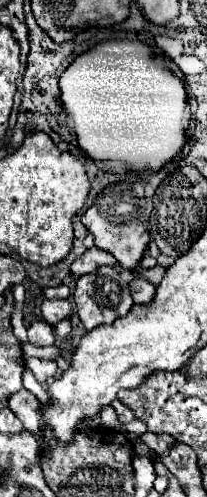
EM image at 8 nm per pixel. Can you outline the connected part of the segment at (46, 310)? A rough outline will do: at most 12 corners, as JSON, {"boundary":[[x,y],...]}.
{"boundary":[[44,299],[42,317],[52,327],[72,317],[70,301]]}

